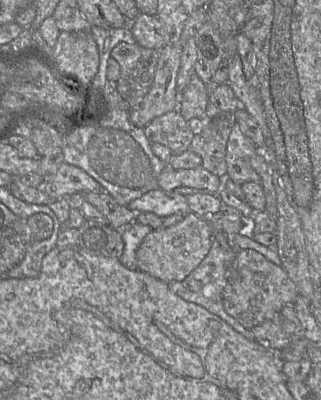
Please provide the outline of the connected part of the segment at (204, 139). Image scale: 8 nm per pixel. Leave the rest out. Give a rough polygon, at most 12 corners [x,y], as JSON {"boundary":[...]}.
{"boundary":[[232,115],[207,119],[191,143],[202,167],[227,177]]}

